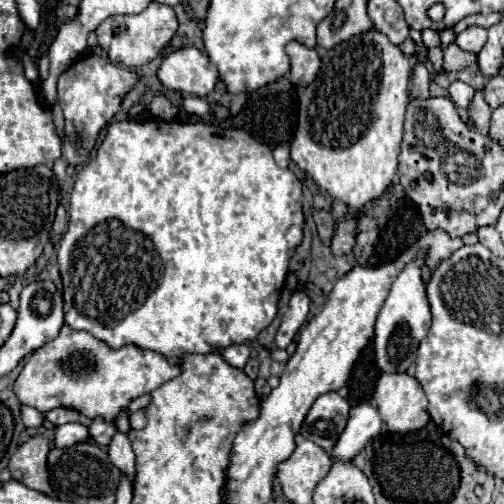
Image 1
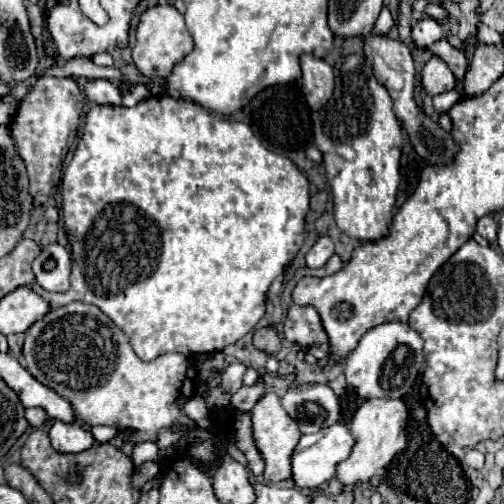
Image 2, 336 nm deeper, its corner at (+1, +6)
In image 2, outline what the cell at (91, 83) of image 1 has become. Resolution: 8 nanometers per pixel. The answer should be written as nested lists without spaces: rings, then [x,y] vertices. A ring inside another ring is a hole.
[[[40,78],[34,88],[28,92],[24,100],[20,100],[16,116],[14,116],[14,138],[16,146],[20,150],[20,156],[28,168],[30,176],[30,190],[34,198],[34,206],[42,206],[52,196],[52,190],[60,182],[62,174],[62,162],[68,152],[62,152],[68,148],[70,142],[76,140],[78,120],[82,114],[82,102],[84,94],[78,88],[78,84],[72,78]]]

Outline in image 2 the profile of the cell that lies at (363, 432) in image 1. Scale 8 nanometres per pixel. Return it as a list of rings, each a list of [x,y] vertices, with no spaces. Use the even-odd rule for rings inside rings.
[[[334,424],[328,428],[318,430],[316,434],[306,434],[300,438],[294,454],[292,454],[292,480],[300,488],[318,488],[320,484],[328,482],[336,474],[336,466],[344,462],[352,448],[356,444],[356,438],[352,436],[350,428],[346,424]]]

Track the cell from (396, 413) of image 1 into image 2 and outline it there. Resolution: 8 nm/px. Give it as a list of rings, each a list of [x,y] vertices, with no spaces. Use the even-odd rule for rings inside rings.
[[[372,398],[362,402],[350,422],[352,434],[356,434],[358,444],[352,448],[348,460],[338,466],[338,480],[350,488],[370,480],[380,468],[386,468],[388,462],[406,446],[406,420],[408,408],[400,398]]]

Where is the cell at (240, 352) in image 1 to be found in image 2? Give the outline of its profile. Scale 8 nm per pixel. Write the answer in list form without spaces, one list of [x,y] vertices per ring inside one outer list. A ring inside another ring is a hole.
[[[234,362],[234,364],[230,364],[230,366],[222,372],[222,382],[220,382],[220,384],[222,384],[230,394],[234,394],[234,392],[242,386],[244,372],[246,372],[246,366],[240,364],[240,362]]]

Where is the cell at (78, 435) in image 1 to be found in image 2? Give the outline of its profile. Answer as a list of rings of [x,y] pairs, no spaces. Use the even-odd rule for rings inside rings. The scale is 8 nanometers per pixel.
[[[56,420],[50,428],[50,440],[52,440],[52,448],[58,452],[66,452],[66,454],[76,454],[76,452],[84,452],[94,444],[92,434],[82,428],[78,422],[66,424],[62,420]]]

